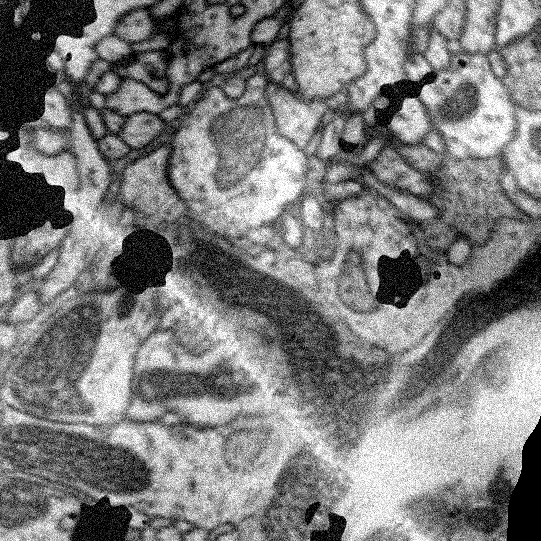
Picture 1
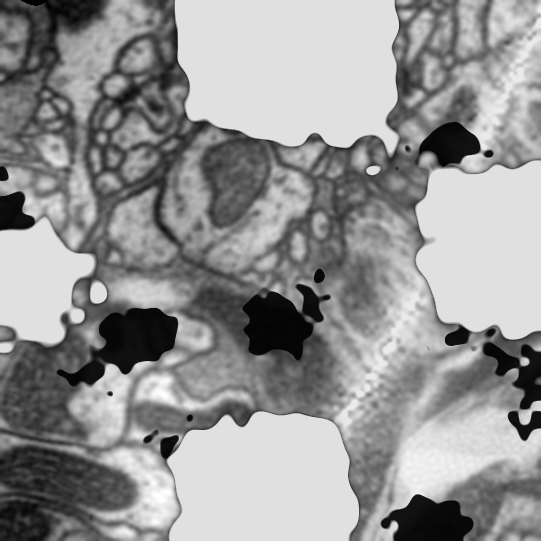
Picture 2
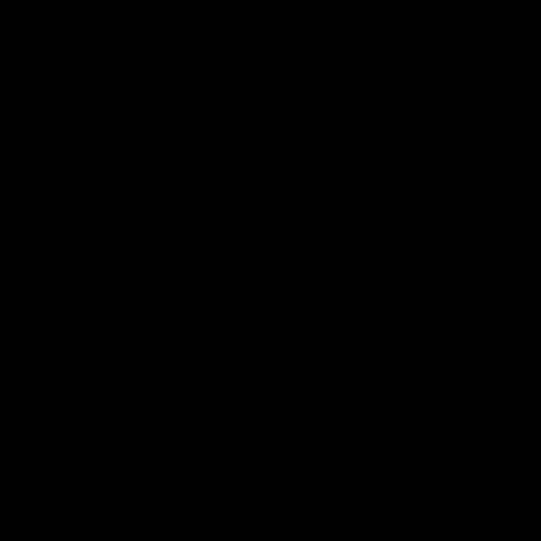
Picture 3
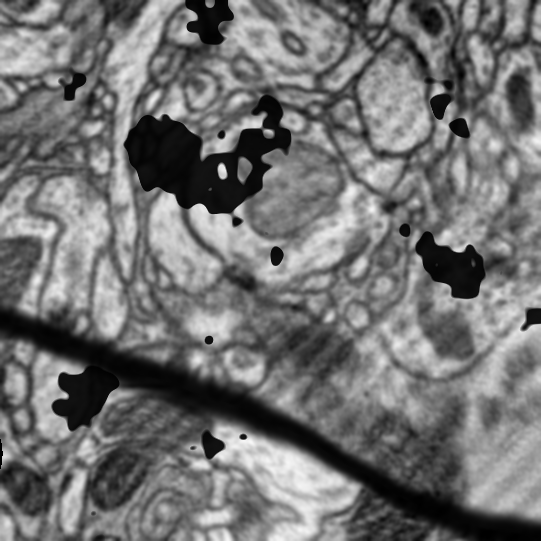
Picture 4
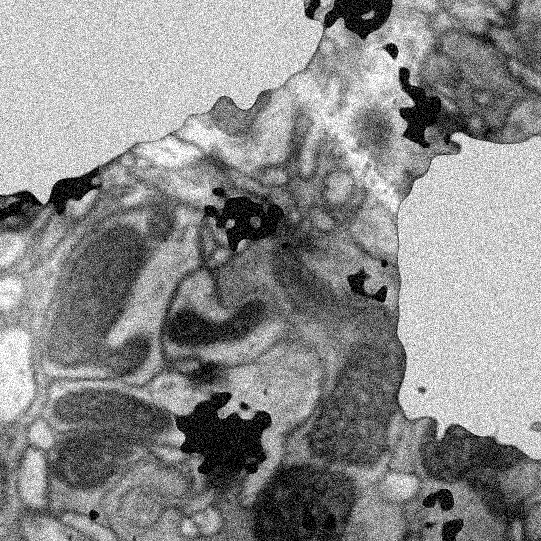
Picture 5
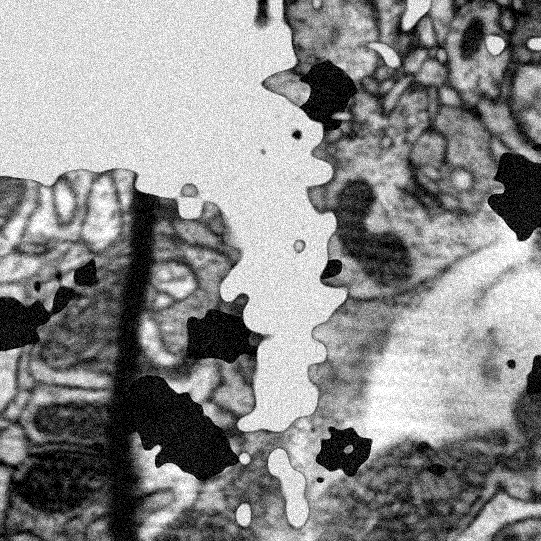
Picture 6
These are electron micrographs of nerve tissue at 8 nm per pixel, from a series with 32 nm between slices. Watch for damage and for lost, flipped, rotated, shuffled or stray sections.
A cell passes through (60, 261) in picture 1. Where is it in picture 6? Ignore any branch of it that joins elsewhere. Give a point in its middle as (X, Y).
(103, 224)

